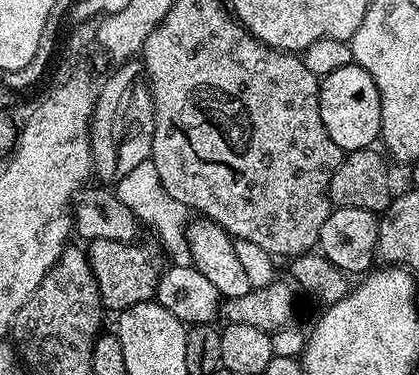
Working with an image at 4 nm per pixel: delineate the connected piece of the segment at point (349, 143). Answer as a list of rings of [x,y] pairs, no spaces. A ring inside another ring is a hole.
[[[356,63],[347,67],[339,67],[339,71],[331,71],[331,75],[320,78],[319,115],[323,119],[323,127],[327,127],[327,135],[335,139],[335,143],[345,153],[354,153],[360,149],[368,149],[378,144],[381,135],[381,104],[379,91],[375,87],[375,79],[363,71]]]

